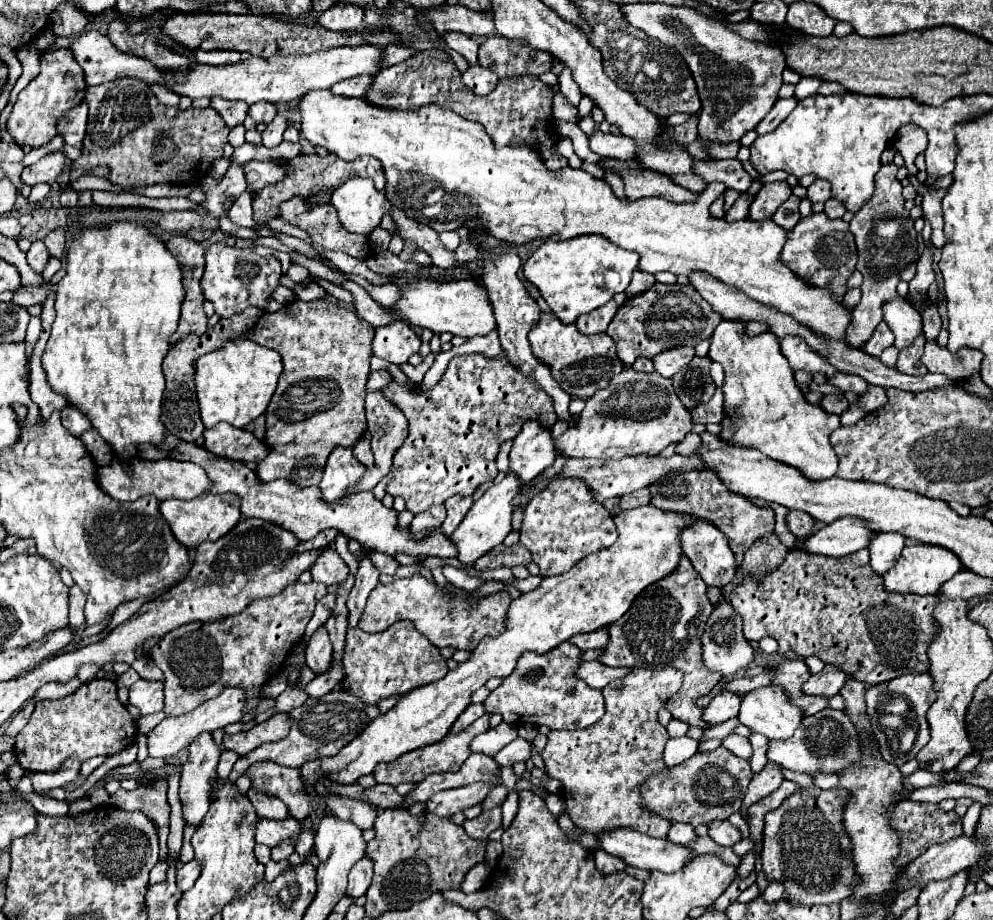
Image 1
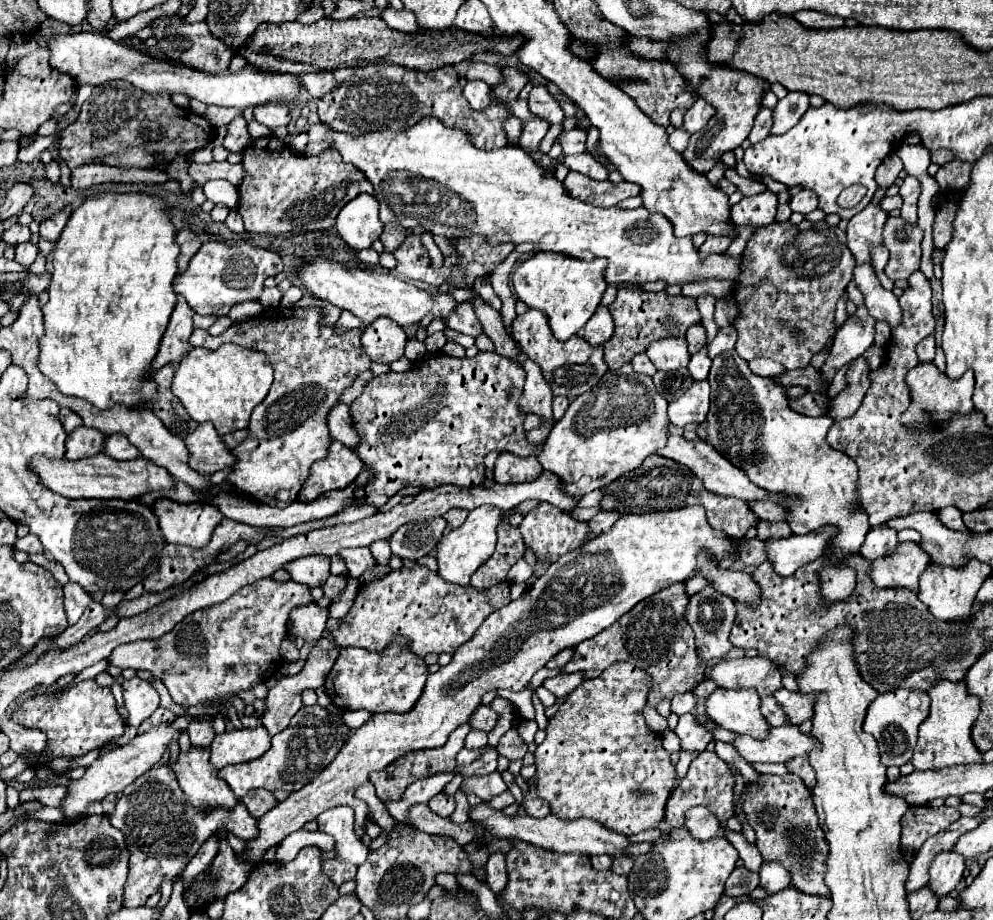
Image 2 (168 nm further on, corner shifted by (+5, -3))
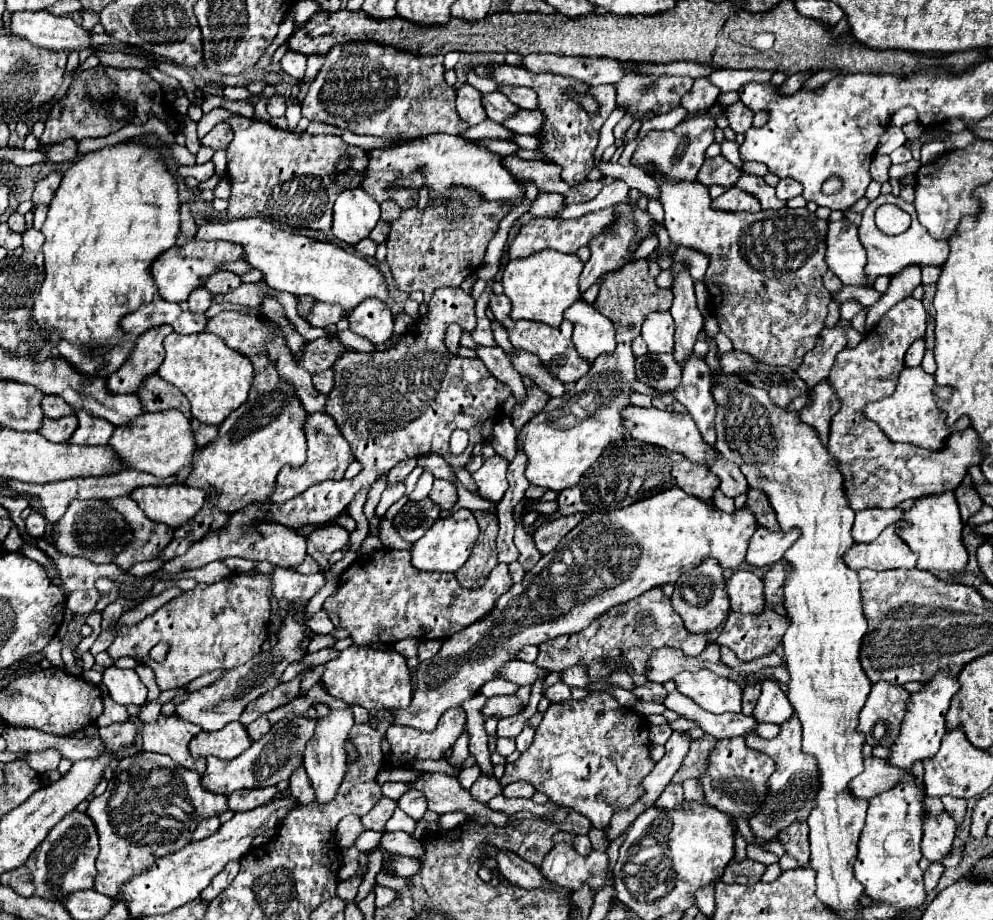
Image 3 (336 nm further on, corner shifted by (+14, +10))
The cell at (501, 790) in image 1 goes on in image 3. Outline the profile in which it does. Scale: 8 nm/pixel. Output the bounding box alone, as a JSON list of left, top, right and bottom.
[504,781,536,799]

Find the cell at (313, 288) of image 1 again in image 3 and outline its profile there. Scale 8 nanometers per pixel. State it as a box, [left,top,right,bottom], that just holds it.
[202,271,240,295]

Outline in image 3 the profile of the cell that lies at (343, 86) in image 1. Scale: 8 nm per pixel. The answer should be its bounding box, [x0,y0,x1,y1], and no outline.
[280,53,306,79]

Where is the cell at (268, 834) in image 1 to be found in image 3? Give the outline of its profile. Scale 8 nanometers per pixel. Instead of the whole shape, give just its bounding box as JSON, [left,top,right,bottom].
[86,753,224,897]

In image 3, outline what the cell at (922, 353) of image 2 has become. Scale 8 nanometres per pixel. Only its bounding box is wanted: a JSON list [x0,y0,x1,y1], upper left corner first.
[904,339,924,367]

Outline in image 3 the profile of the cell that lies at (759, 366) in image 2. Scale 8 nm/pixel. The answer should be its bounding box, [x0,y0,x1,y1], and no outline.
[706,333,733,355]

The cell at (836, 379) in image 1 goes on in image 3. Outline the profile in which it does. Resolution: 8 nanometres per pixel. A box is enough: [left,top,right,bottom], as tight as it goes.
[718,351,758,373]

